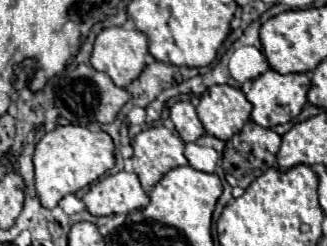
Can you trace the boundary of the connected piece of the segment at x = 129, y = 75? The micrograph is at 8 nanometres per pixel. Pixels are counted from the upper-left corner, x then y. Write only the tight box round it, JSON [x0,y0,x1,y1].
[91,28,147,88]

